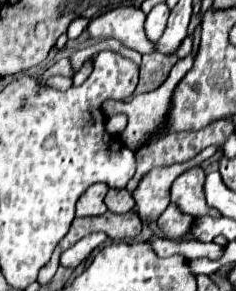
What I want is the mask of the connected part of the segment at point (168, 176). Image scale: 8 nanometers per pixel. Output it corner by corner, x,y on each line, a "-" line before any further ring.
209,147
189,163
171,165
171,167
163,167
163,169
153,169
149,175
143,177
137,189
135,189
135,193
133,193
138,215
143,223
155,221
159,217
159,213
169,205
169,189
171,189
173,181
183,171
187,171
187,169
199,165
201,161
205,161
207,157
211,157
215,151
217,151
215,147

